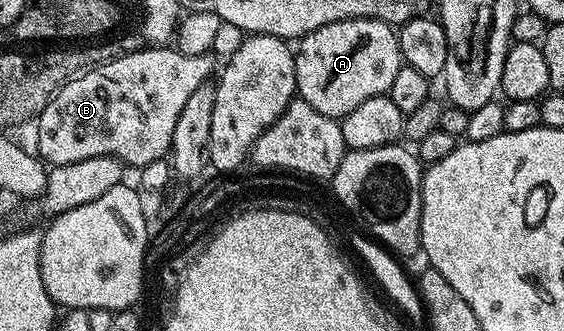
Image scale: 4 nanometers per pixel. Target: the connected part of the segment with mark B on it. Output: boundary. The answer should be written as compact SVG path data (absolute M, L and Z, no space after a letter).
M145 47L90 71L82 79L66 83L35 122L35 148L39 156L52 167L95 156L116 157L128 167L143 167L161 160L172 148L174 127L178 115L182 115L182 107L186 107L186 99L211 78L208 77L212 73L210 58L202 54L184 55L175 47Z

